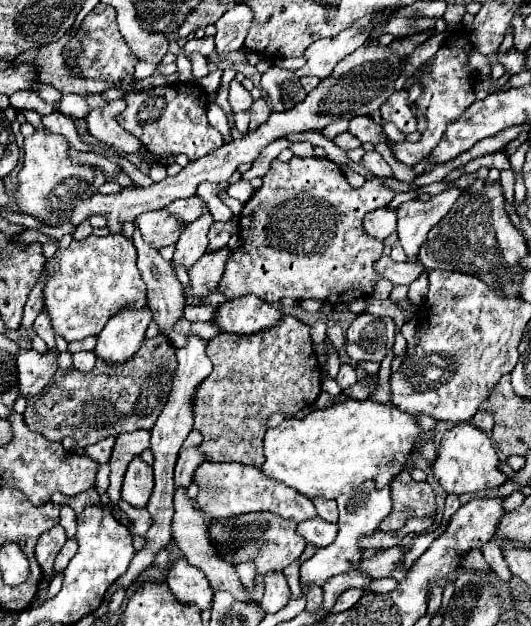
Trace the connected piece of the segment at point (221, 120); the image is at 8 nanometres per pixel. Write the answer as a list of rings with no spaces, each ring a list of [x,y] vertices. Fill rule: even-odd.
[[[213,103],[207,107],[207,117],[209,117],[209,123],[223,135],[223,141],[229,143],[231,141],[231,131],[229,131],[229,123],[227,123],[227,117],[225,117],[225,111]]]

